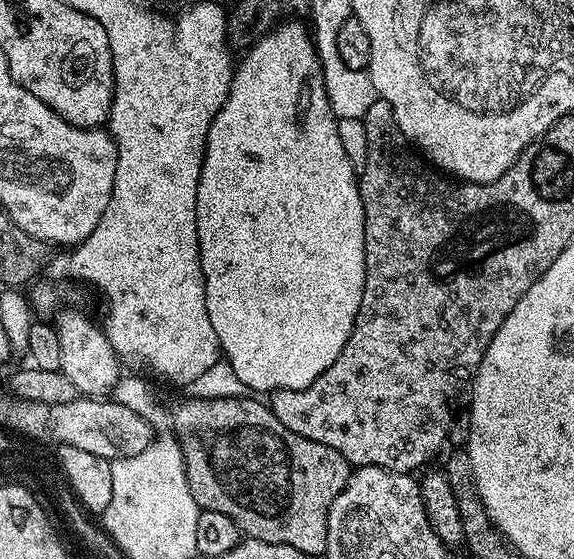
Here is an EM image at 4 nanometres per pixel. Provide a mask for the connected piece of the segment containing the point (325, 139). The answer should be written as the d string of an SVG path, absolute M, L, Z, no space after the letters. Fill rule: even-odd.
M285 22L282 26L280 24L274 25L269 33L264 34L262 38L258 38L252 46L242 53L245 55L239 58L236 63L233 79L231 80L231 88L227 92L227 100L219 108L215 120L211 120L211 128L207 132L205 155L203 156L199 188L197 189L198 250L201 253L202 274L205 277L207 314L211 318L211 328L215 332L215 336L218 337L220 353L231 364L236 375L239 376L239 379L250 391L302 390L310 386L319 375L327 372L327 368L331 368L331 364L335 364L335 356L339 356L339 352L343 352L343 344L347 344L347 340L351 336L353 325L355 324L355 316L359 312L359 304L363 300L363 284L365 283L365 217L363 216L359 174L358 171L353 169L351 160L347 160L347 152L344 151L343 144L339 141L338 117L333 113L333 109L329 104L327 88L325 87L325 73L321 70L320 57L317 54L317 48L310 31L305 26L304 28L297 22Z

